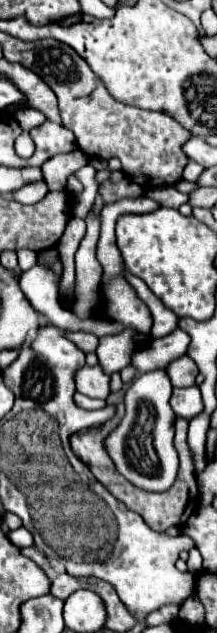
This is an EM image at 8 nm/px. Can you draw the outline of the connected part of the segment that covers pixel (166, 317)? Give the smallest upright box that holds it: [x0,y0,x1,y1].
[125,273,178,338]

